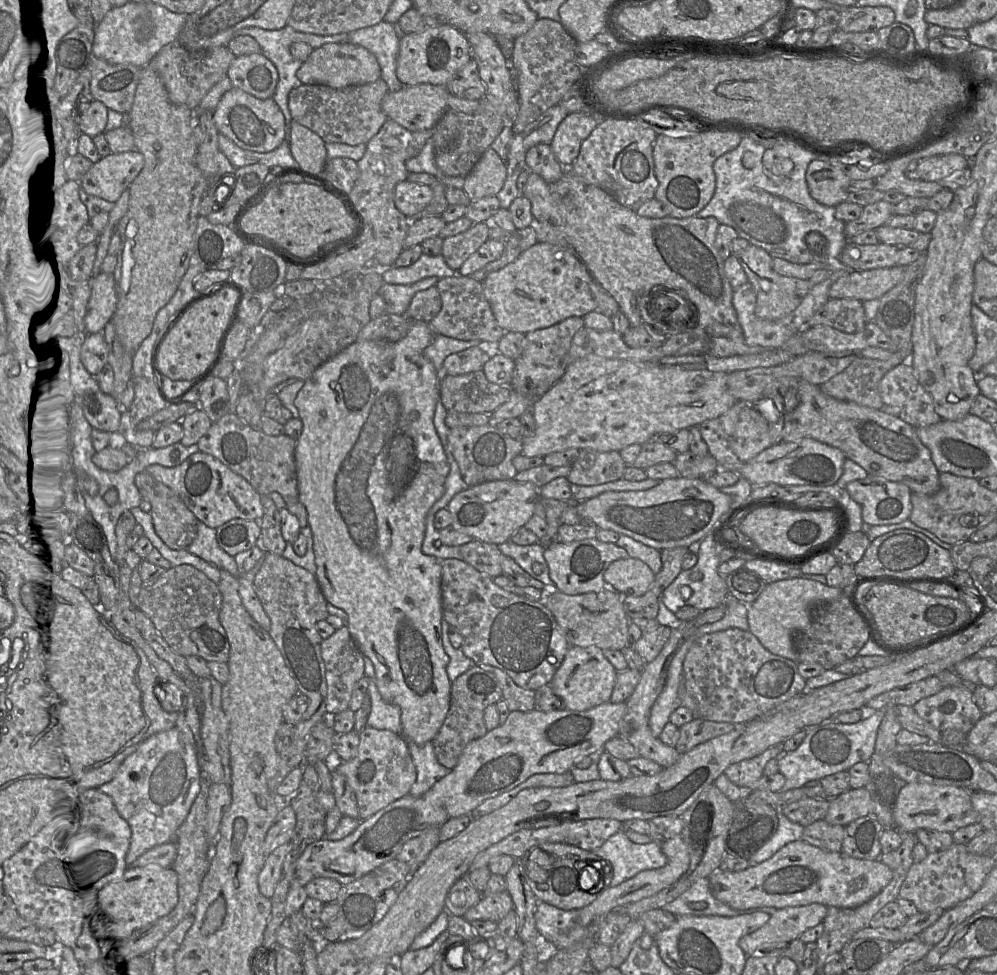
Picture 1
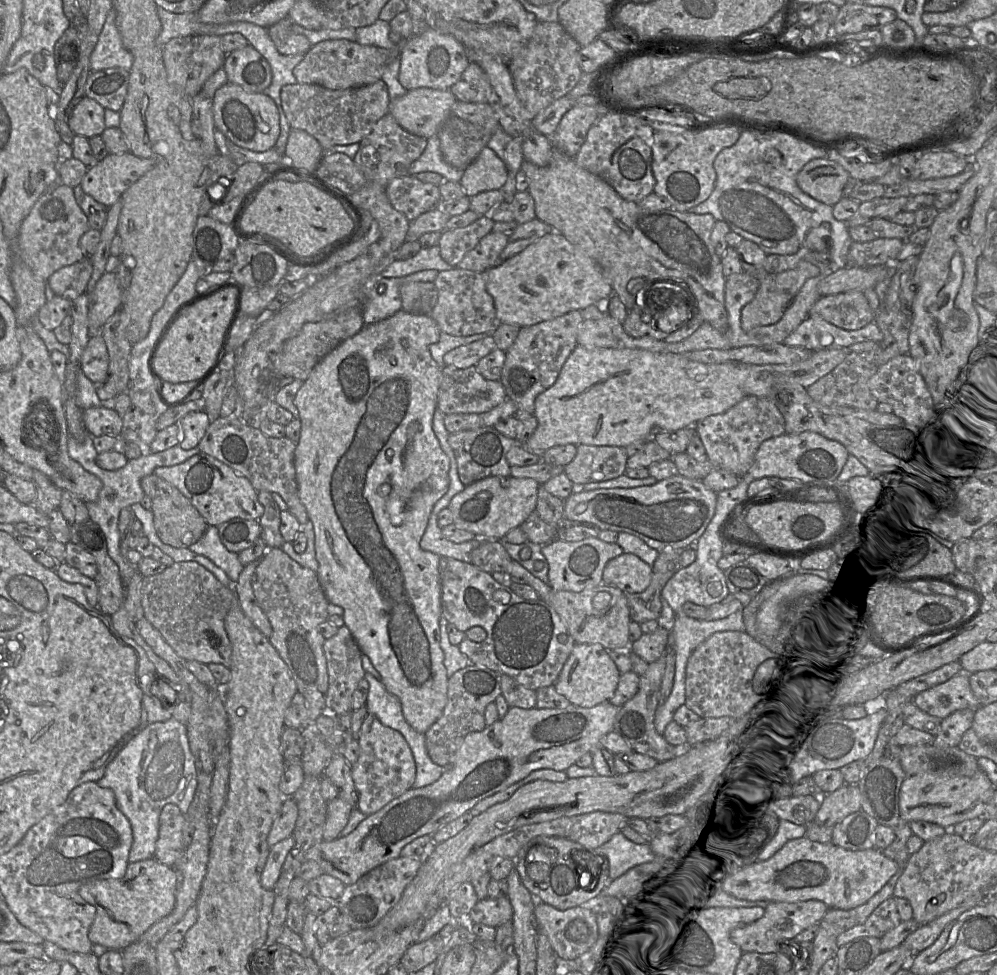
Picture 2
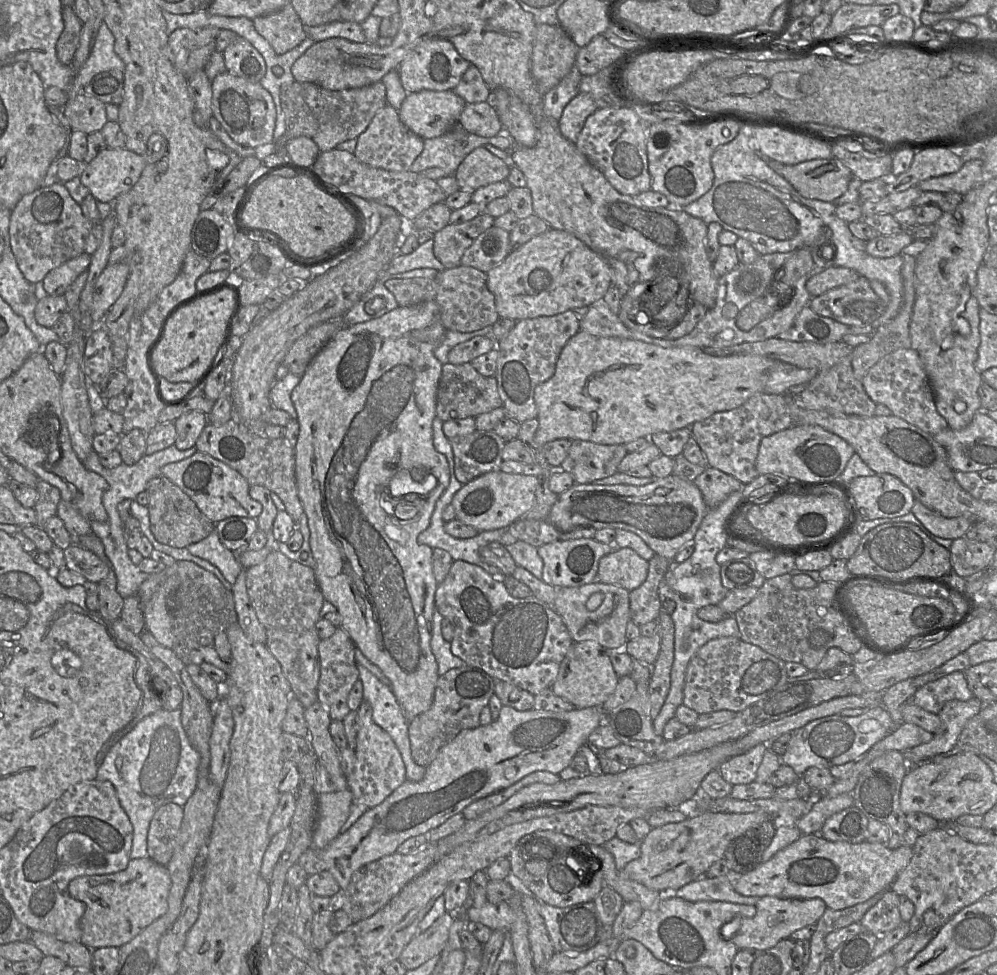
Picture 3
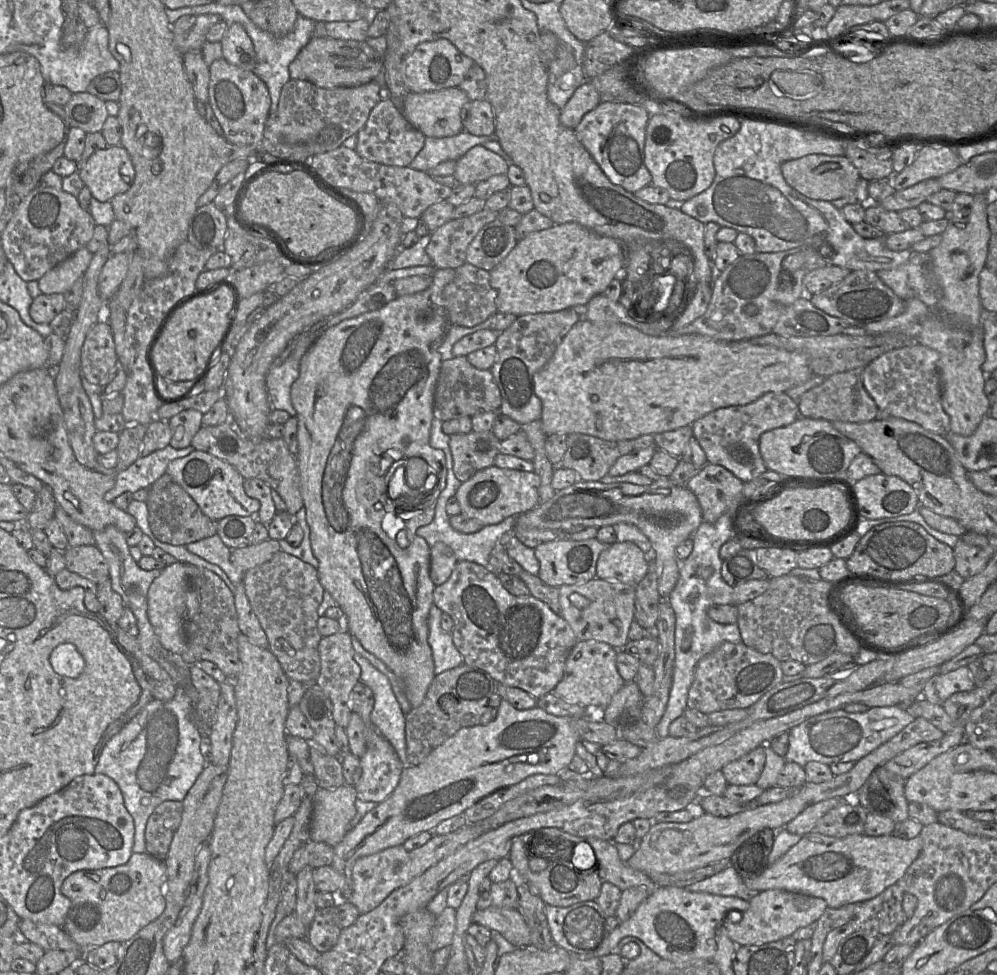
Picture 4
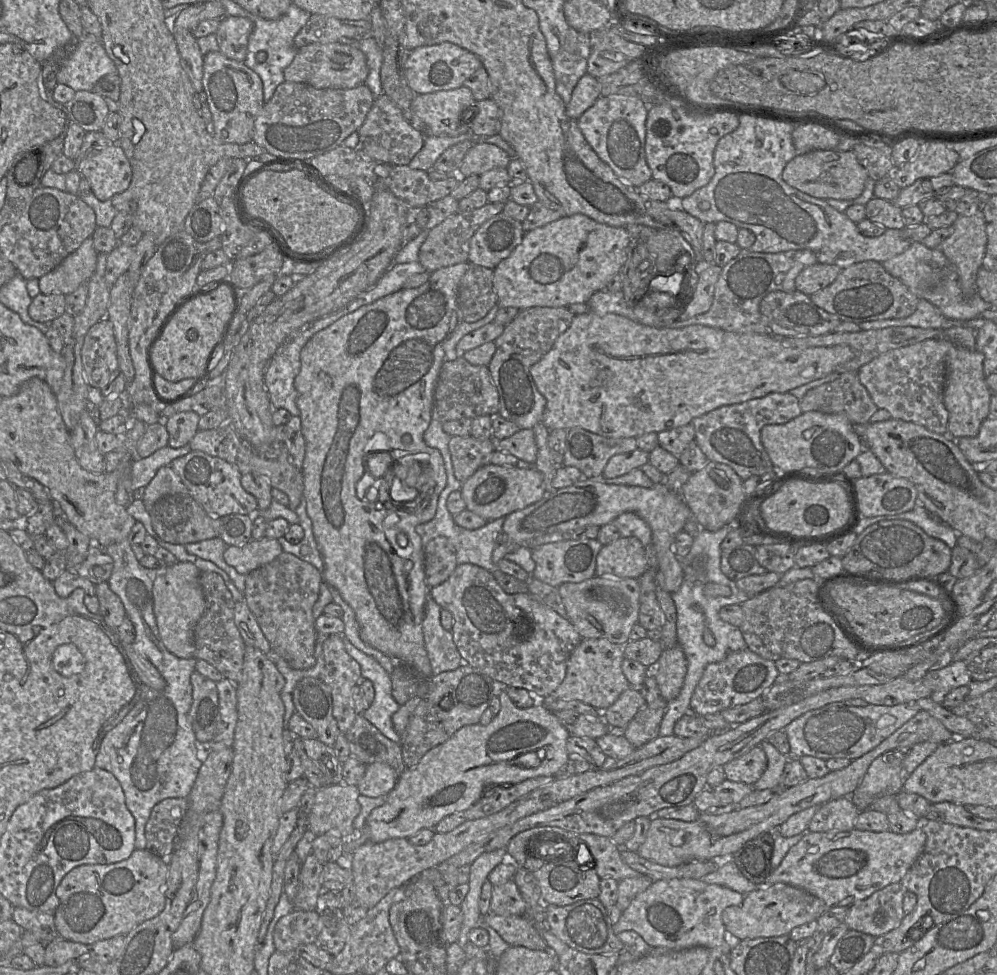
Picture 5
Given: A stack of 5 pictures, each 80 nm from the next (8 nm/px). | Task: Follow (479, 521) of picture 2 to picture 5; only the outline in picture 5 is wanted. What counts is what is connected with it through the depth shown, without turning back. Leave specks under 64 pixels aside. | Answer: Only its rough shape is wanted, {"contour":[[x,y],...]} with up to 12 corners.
{"contour":[[492,463],[462,483],[466,509],[492,521],[547,492],[543,474]]}

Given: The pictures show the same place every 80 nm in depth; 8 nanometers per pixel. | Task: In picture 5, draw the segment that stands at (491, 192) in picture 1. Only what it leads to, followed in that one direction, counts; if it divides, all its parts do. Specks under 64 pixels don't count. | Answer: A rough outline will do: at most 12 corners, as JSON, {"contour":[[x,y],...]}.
{"contour":[[476,142],[462,160],[461,178],[506,168],[509,155],[496,145]]}

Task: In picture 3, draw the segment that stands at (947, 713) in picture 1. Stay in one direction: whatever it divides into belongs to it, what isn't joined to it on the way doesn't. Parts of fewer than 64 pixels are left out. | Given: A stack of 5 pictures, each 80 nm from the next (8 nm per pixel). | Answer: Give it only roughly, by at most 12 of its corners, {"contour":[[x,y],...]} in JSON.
{"contour":[[965,671],[918,688],[913,703],[939,714],[975,696]]}

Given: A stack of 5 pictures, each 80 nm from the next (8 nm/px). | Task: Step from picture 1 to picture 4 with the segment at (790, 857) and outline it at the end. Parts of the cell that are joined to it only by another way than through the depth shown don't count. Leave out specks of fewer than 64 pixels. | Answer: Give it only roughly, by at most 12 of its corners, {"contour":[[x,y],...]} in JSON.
{"contour":[[812,831],[745,879],[753,891],[863,903],[896,884],[920,835]]}

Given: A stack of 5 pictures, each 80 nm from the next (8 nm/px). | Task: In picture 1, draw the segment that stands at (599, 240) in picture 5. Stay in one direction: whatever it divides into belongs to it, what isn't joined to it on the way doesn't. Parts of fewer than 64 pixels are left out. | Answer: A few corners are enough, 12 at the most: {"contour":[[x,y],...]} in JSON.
{"contour":[[537,242],[483,292],[505,332],[595,311],[573,249]]}

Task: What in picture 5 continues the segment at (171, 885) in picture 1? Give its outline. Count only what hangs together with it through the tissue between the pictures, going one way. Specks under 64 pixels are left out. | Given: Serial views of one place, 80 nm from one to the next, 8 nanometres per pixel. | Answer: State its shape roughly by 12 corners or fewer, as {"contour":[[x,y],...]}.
{"contour":[[167,859],[70,870],[58,935],[92,945],[165,907]]}

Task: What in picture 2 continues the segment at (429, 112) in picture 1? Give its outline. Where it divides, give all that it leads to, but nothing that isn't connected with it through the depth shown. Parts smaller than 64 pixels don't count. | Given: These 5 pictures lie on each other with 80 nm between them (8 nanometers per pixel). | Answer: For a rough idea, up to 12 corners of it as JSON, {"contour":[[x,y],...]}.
{"contour":[[421,87],[389,102],[406,131],[437,135],[457,101]]}

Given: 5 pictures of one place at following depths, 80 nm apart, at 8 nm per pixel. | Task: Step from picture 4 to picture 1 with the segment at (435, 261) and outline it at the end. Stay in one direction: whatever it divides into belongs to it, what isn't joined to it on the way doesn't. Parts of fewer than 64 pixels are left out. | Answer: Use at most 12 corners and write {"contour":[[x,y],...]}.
{"contour":[[490,222],[443,239],[446,264],[459,271],[489,239]]}

